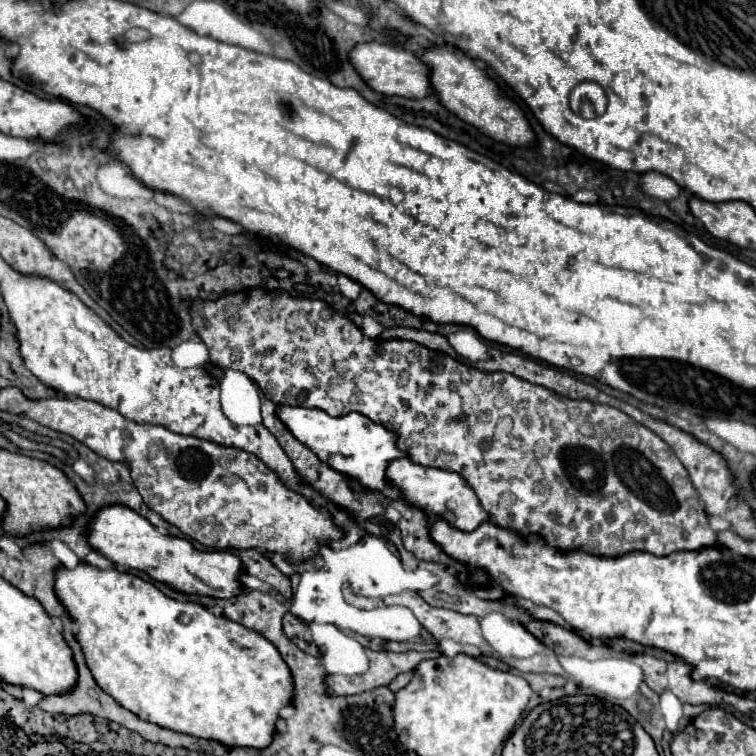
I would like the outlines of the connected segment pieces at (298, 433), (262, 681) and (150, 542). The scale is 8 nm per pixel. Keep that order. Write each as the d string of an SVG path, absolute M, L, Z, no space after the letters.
M278 406L276 416L286 424L286 428L294 434L298 442L308 446L324 464L332 470L358 480L362 486L370 490L388 488L388 480L384 476L388 462L394 458L406 456L396 448L396 434L386 430L380 424L374 424L366 416L358 412L350 412L346 416L332 418L324 410L318 408L302 408L302 406Z
M84 562L74 570L60 568L56 572L56 596L80 626L76 636L90 672L100 688L120 706L146 722L196 738L216 740L224 746L264 750L272 744L280 710L294 700L294 680L280 652L262 634L224 616L214 616L196 602L172 600L130 572L98 570Z
M102 508L88 530L88 540L94 550L104 554L112 562L128 570L140 570L152 580L170 586L172 590L210 598L234 598L242 592L240 576L246 574L246 568L236 554L222 550L200 552L184 538L160 534L148 520L144 520L130 508Z

